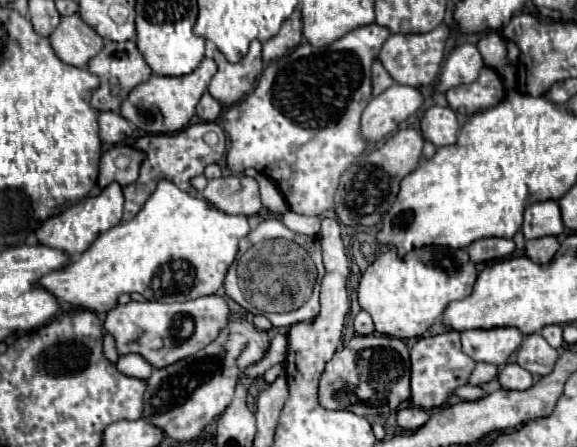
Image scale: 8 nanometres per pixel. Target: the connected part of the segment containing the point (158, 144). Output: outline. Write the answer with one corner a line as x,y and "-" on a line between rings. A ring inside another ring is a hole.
200,123
200,125
190,125
178,133
170,133
170,135
144,135
138,141
134,141
134,145
146,153
146,161
140,167
140,177
132,185
124,187
124,197
126,197
124,221
130,221
142,209
142,205
154,193
160,179
168,179
180,189
188,191
190,195
196,195
196,191
190,187
190,179
196,175
202,175
206,165
216,163
224,155
226,135
218,123
-
208,133
214,133
218,137
216,145
206,143
204,137

